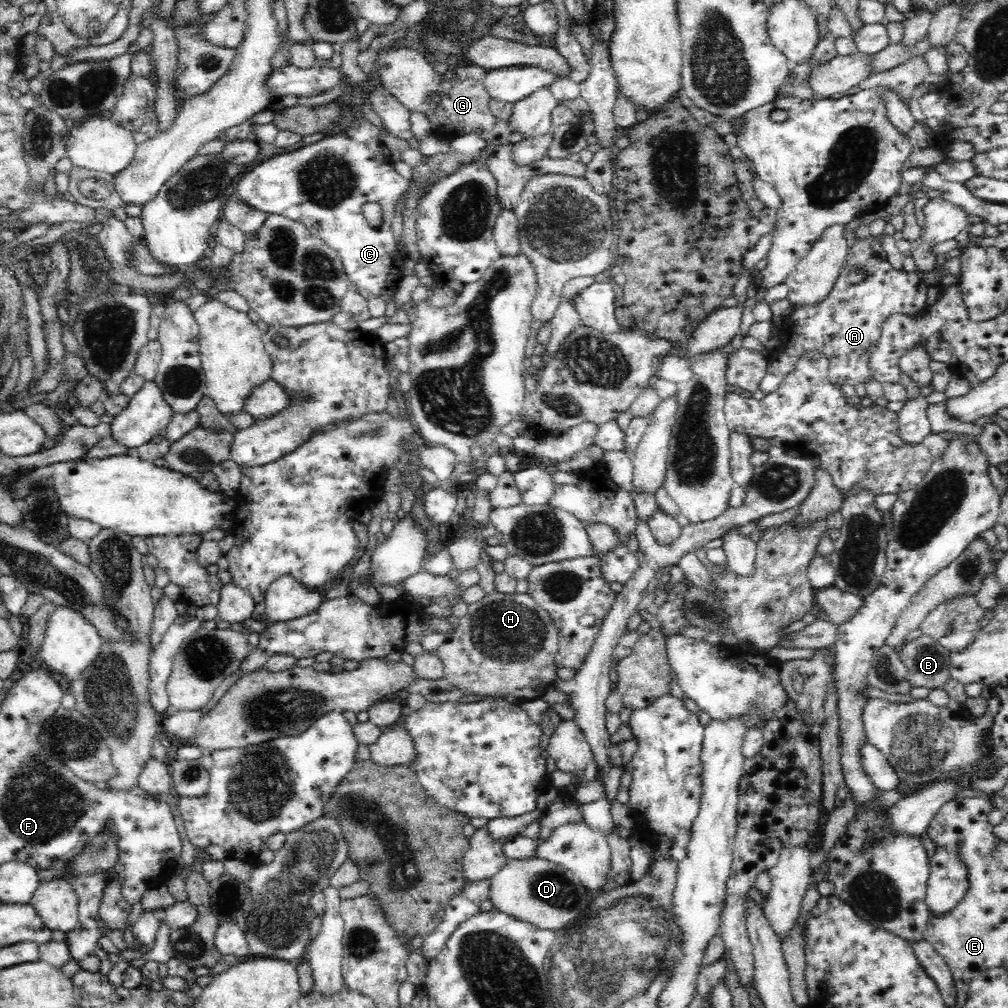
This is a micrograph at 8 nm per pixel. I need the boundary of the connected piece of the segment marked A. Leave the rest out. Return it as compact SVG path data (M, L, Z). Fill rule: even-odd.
M859 239L848 251L848 257L840 276L836 280L832 290L828 296L822 300L821 303L814 306L799 306L793 309L788 318L785 318L780 325L783 339L781 345L767 354L768 366L766 374L760 381L759 388L765 395L774 392L783 378L794 370L795 364L798 359L806 352L822 351L829 360L829 381L837 386L842 384L864 385L868 380L872 380L872 369L868 365L868 360L876 351L877 345L881 338L881 331L883 328L884 320L888 316L894 314L910 315L915 312L920 313L926 310L926 292L929 288L928 285L920 279L916 272L906 272L905 270L896 270L890 262L888 262L885 255L874 253L870 248L871 240ZM854 268L864 272L862 282L858 284L849 283L850 272Z

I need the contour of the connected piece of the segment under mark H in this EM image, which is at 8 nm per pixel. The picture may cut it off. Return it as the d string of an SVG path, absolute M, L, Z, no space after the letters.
M496 590L488 593L482 600L469 604L469 611L466 616L460 618L458 627L455 628L452 636L444 641L437 650L438 658L443 662L443 678L445 678L452 686L460 689L466 696L482 696L484 700L486 698L502 699L503 696L510 695L512 698L531 701L540 699L542 695L549 690L553 683L557 680L558 665L556 665L556 655L559 649L559 634L557 628L554 626L550 615L544 610L534 599L530 596L530 593L518 593L506 594L498 592Z

